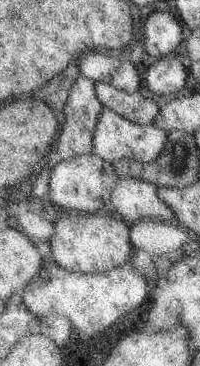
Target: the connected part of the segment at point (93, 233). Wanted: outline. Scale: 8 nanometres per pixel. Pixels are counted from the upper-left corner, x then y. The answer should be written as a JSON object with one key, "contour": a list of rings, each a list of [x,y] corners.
{"contour":[[[112,209],[100,214],[68,213],[58,220],[58,234],[54,238],[53,258],[59,266],[79,274],[103,274],[126,266],[132,254],[128,240],[128,225]]]}

